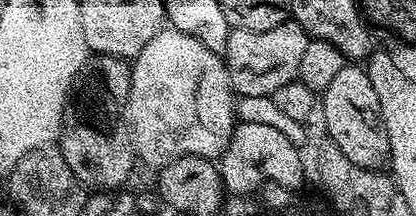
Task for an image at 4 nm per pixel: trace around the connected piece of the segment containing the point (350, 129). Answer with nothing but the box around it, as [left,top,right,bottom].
[322,63,392,170]

